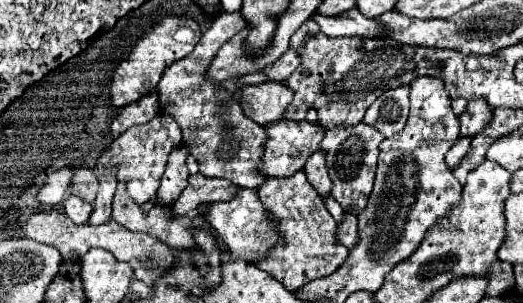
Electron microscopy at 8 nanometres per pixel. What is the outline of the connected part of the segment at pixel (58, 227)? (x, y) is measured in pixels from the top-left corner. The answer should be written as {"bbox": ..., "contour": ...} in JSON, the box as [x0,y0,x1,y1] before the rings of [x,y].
{"bbox":[23,210,173,286],"contour":[[[45,210],[45,212],[33,214],[29,218],[29,222],[23,226],[23,230],[25,230],[27,238],[57,248],[61,252],[63,260],[77,260],[77,258],[85,256],[85,252],[89,252],[91,248],[109,250],[117,260],[129,262],[133,266],[133,270],[135,270],[135,278],[143,280],[147,286],[153,286],[153,282],[165,270],[169,270],[169,266],[173,266],[173,252],[171,252],[169,246],[165,246],[163,242],[159,242],[153,236],[125,230],[123,226],[117,226],[117,222],[113,222],[113,220],[109,224],[105,224],[105,226],[87,226],[87,224],[77,226],[63,212]]]}

